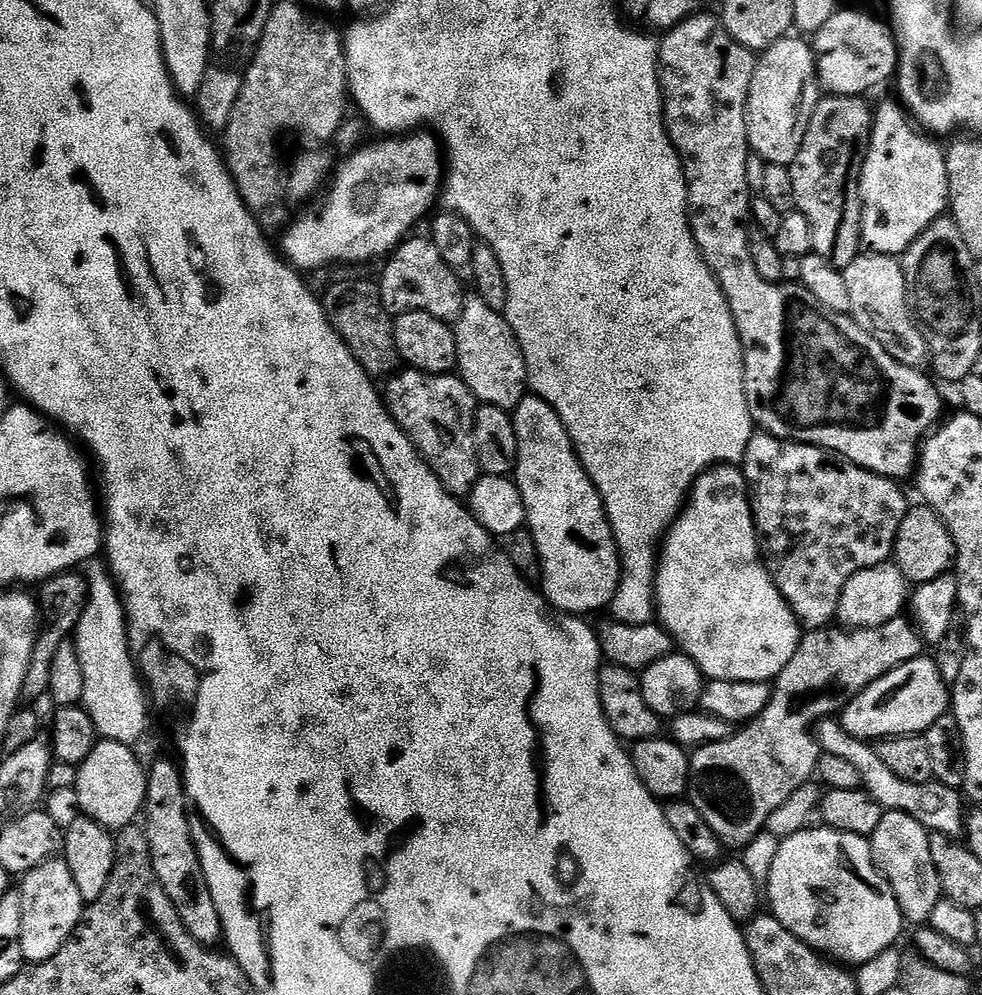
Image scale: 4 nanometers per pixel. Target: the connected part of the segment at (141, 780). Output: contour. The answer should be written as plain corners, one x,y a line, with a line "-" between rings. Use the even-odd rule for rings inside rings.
101,739
76,770
76,794
81,813
113,834
141,819
148,793
148,773
133,749
122,742

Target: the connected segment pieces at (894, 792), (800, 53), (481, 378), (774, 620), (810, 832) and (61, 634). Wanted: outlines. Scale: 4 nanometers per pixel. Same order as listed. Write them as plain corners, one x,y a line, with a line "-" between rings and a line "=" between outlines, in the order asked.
829,718
820,721
814,729
814,735
823,755
842,758
843,761
850,762
854,770
858,770
864,791
868,792
870,798
874,798
874,802
878,802
881,808
889,812
910,814
923,828
928,829
929,833
938,836
956,838
963,833
966,807
964,808
965,801
957,789
947,788
945,784
935,782
918,784
898,778
898,774
894,774
894,770
890,770
890,766
886,766
886,762
878,758
875,747
846,734
840,726
839,719
=
789,34
783,40
774,42
774,46
759,53
756,69
748,87
748,111
746,112
746,130
748,147
759,156
765,164
792,165
798,158
798,149
802,147
802,138
806,138
806,126
816,109
816,103
822,99
820,81
816,78
816,59
811,43
807,39
=
472,294
465,299
462,314
454,322
458,375
480,404
489,404
511,413
524,400
528,387
528,367
514,330
501,313
490,310
482,298
=
717,464
696,480
679,516
662,541
656,566
656,611
675,647
700,667
708,680
772,682
794,658
802,629
800,621
774,586
760,558
748,484
739,467
=
809,826
780,841
778,854
770,867
766,900
772,903
771,915
780,920
786,930
806,942
815,952
844,966
859,966
877,958
897,943
895,940
899,938
900,931
906,928
904,915
900,913
888,881
881,876
872,861
869,837
846,834
833,828
=
76,570
58,574
39,585
40,633
34,642
34,658
30,658
30,671
26,673
26,684
22,686
25,701
32,702
30,700
45,699
48,696
50,665
54,663
54,653
58,650
58,646
69,643
70,637
75,633
82,618
82,610
86,608
87,597
87,579

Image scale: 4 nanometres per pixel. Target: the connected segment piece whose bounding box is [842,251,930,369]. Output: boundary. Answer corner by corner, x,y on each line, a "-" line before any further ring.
865,251
842,271
846,278
846,291
850,293
850,315
856,324
873,336
883,338
883,346
890,358
902,362
902,366
923,369
930,360
928,343
916,327
912,310
908,306
903,263
895,256

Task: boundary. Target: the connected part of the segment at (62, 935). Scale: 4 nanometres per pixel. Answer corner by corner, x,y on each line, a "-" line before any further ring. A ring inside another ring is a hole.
53,858
34,866
19,881
18,891
22,902
22,934
20,945
28,964
45,964
72,937
77,926
84,918
85,902
78,894
74,876
63,858

